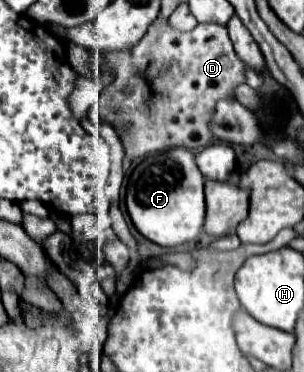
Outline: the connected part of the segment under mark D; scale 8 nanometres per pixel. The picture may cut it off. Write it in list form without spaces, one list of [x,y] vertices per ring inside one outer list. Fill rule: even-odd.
[[[157,19],[141,39],[141,45],[135,45],[129,53],[103,57],[115,73],[113,85],[103,93],[113,99],[99,99],[95,109],[105,123],[115,125],[125,121],[121,141],[131,159],[169,151],[171,147],[201,149],[217,141],[207,127],[215,103],[219,99],[231,99],[233,89],[245,81],[245,65],[233,51],[227,27],[219,23],[199,23],[189,33],[177,33],[169,29],[167,21]],[[125,87],[133,89],[133,93],[121,93]],[[117,109],[123,113],[117,115]]]

